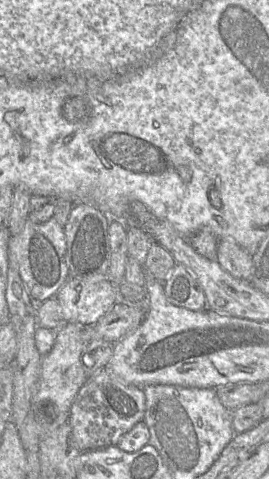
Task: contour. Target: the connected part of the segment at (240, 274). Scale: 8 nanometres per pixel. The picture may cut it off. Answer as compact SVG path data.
M231 237L219 239L216 258L220 266L233 277L250 282L253 254L240 247Z

